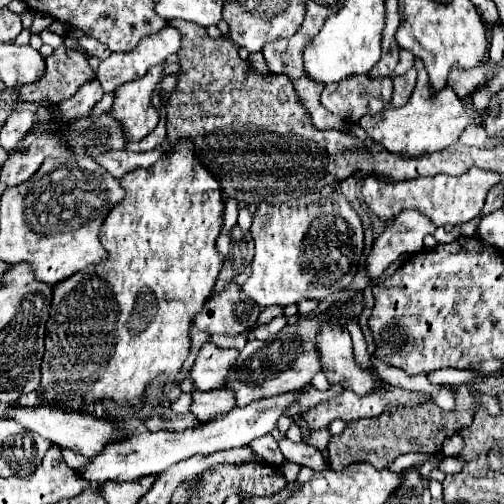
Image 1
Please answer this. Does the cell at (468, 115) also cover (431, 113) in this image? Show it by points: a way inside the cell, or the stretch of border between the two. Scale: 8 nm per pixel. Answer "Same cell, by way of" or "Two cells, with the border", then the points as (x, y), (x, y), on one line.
Same cell, by way of (459, 121)

